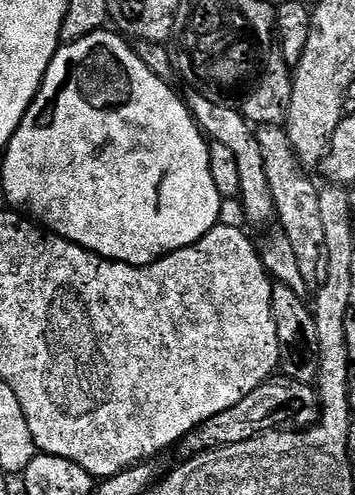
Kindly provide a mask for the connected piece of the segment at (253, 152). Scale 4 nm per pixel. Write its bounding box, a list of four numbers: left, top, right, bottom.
[183,89,275,227]

